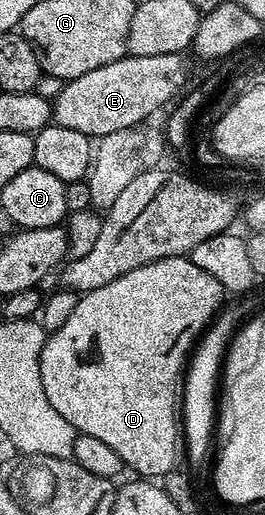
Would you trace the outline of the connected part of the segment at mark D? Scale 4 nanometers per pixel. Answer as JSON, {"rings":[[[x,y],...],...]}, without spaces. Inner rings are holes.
{"rings":[[[164,257],[162,261],[113,279],[113,283],[105,287],[82,294],[79,297],[83,305],[81,313],[85,313],[87,321],[95,319],[95,331],[101,331],[89,333],[87,341],[89,351],[97,351],[99,339],[99,367],[83,367],[87,381],[75,377],[75,381],[43,384],[51,406],[75,430],[107,444],[127,469],[136,469],[134,472],[140,478],[162,478],[177,465],[175,452],[181,449],[177,386],[197,338],[216,316],[221,296],[213,275],[199,269],[199,281],[187,277],[183,259]],[[154,293],[159,296],[160,310],[151,306]]]}

